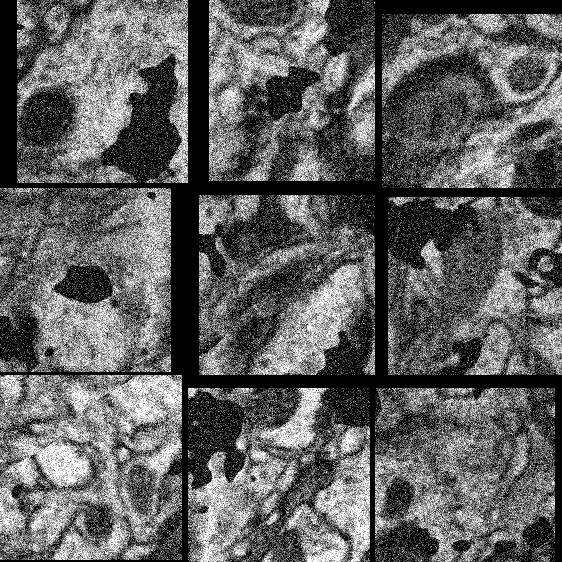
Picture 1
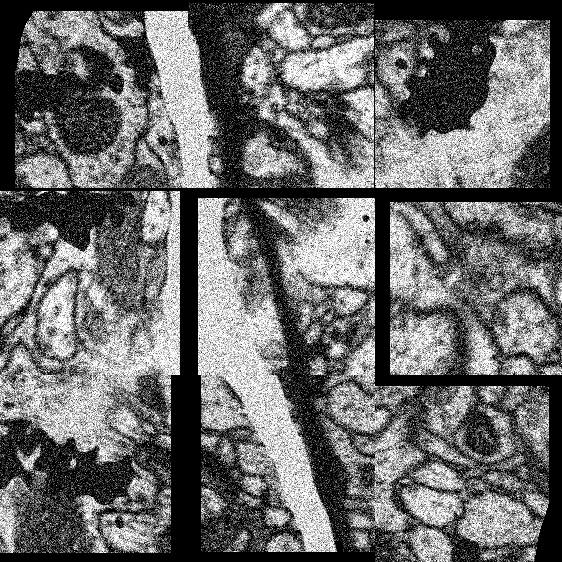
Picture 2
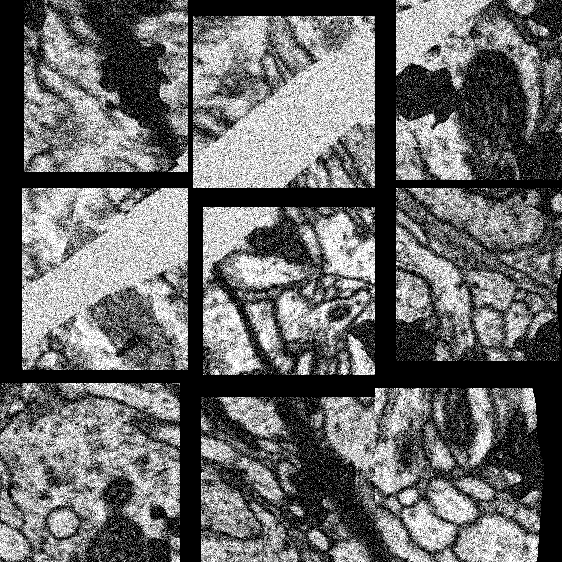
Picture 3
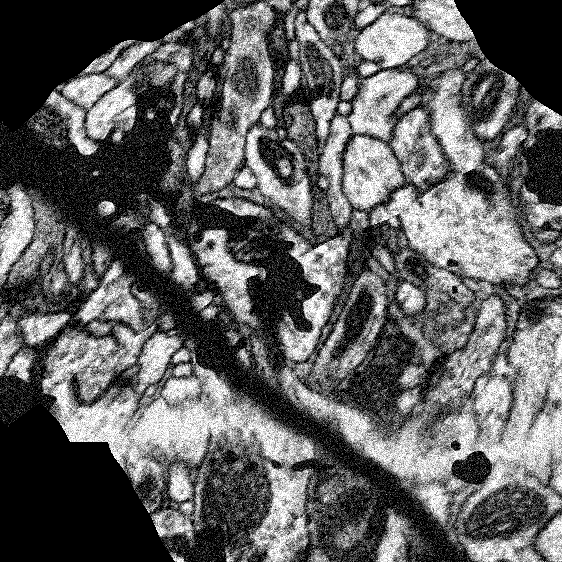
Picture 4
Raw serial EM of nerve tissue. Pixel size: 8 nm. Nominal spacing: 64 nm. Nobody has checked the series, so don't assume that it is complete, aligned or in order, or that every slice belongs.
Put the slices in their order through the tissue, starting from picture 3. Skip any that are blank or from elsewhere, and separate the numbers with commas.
3, 2, 1, 4

